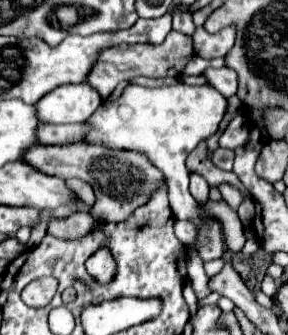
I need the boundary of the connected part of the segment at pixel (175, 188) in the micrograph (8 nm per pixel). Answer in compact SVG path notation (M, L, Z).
M177 83L171 87L141 87L129 85L123 93L101 107L85 121L89 125L87 143L97 143L109 149L141 151L147 159L165 173L169 183L169 201L177 219L191 221L199 227L201 215L197 201L189 193L189 169L185 167L187 155L197 147L199 141L213 135L227 111L227 99L211 85L191 87Z

